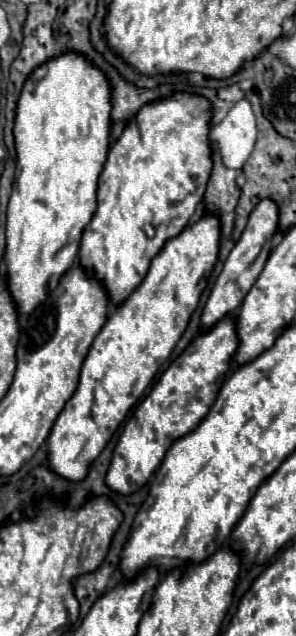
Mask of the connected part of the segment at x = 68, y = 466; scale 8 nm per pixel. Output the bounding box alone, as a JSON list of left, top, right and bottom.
[47,214,219,482]

